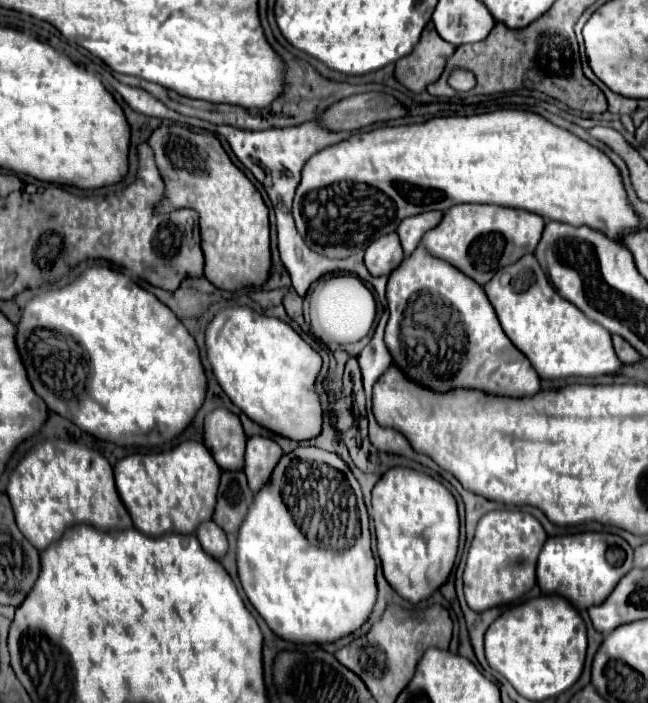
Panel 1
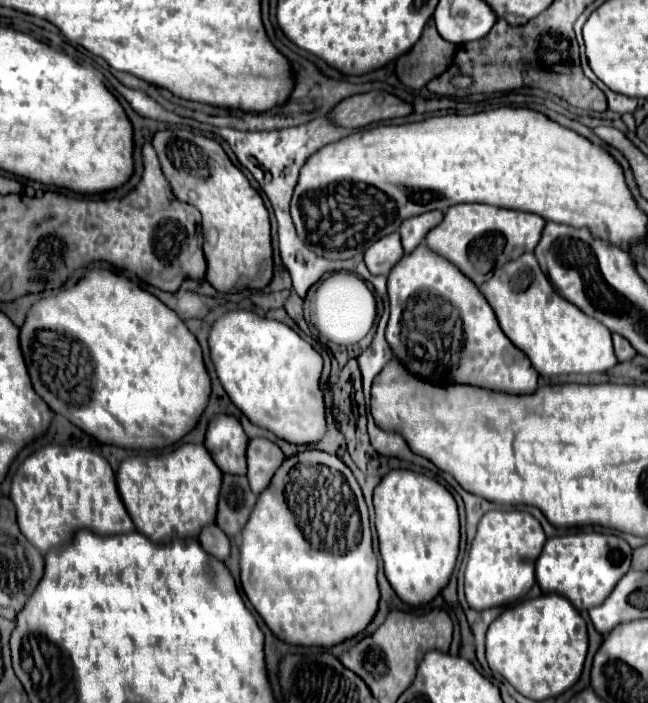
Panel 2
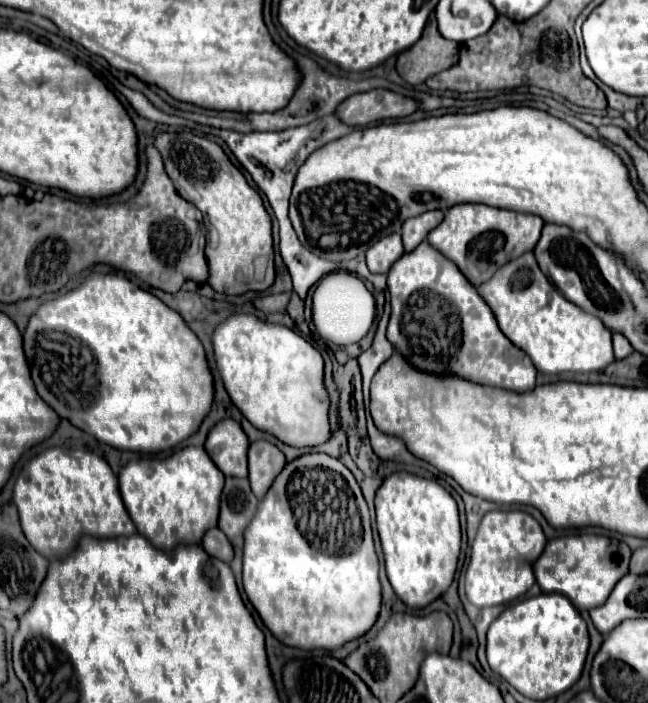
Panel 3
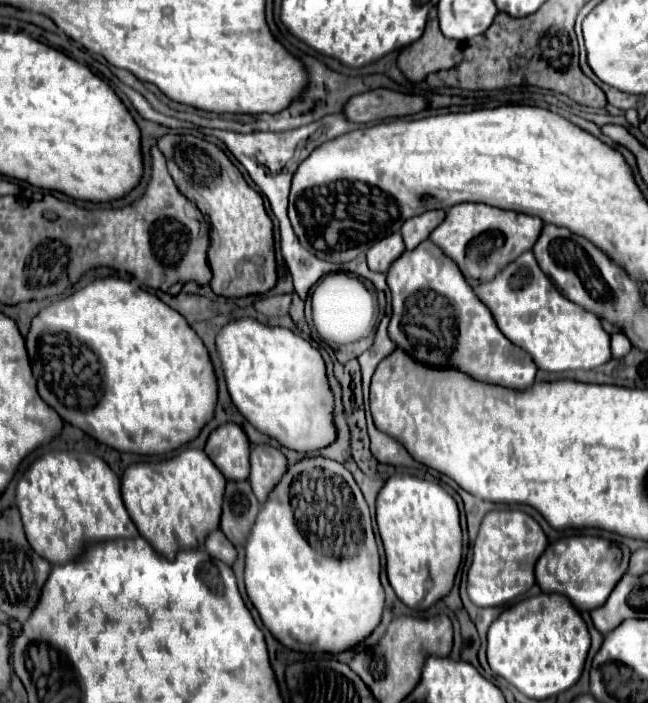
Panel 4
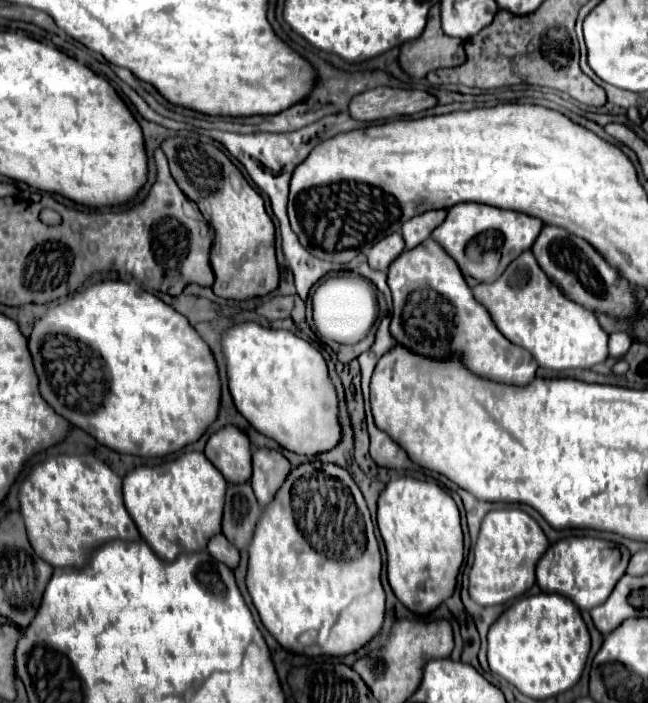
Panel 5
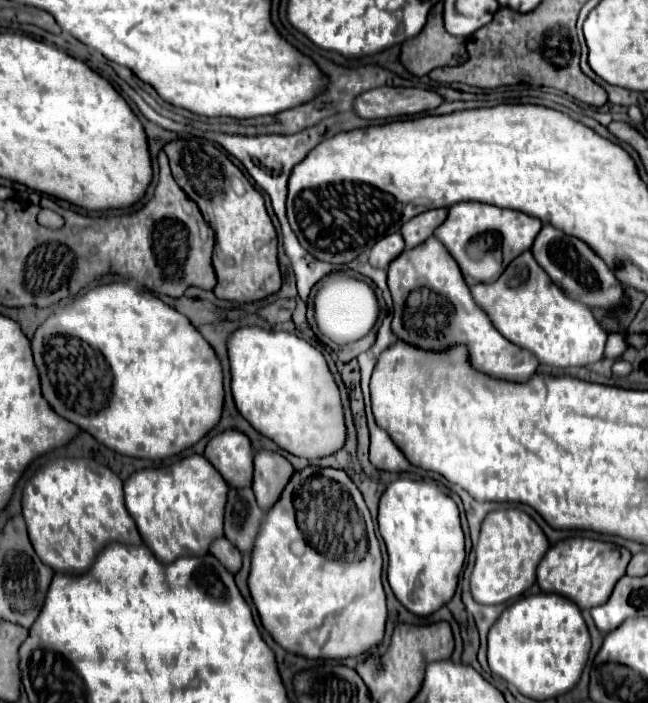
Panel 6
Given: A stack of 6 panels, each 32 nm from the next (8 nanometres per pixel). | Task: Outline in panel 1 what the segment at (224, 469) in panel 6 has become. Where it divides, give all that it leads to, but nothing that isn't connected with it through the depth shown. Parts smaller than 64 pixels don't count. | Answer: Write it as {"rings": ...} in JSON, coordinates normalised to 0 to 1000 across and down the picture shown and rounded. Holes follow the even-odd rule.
{"rings":[[[336,580],[315,595],[315,634],[327,643],[327,651],[340,666],[377,663],[380,617],[370,595],[355,583]]]}

